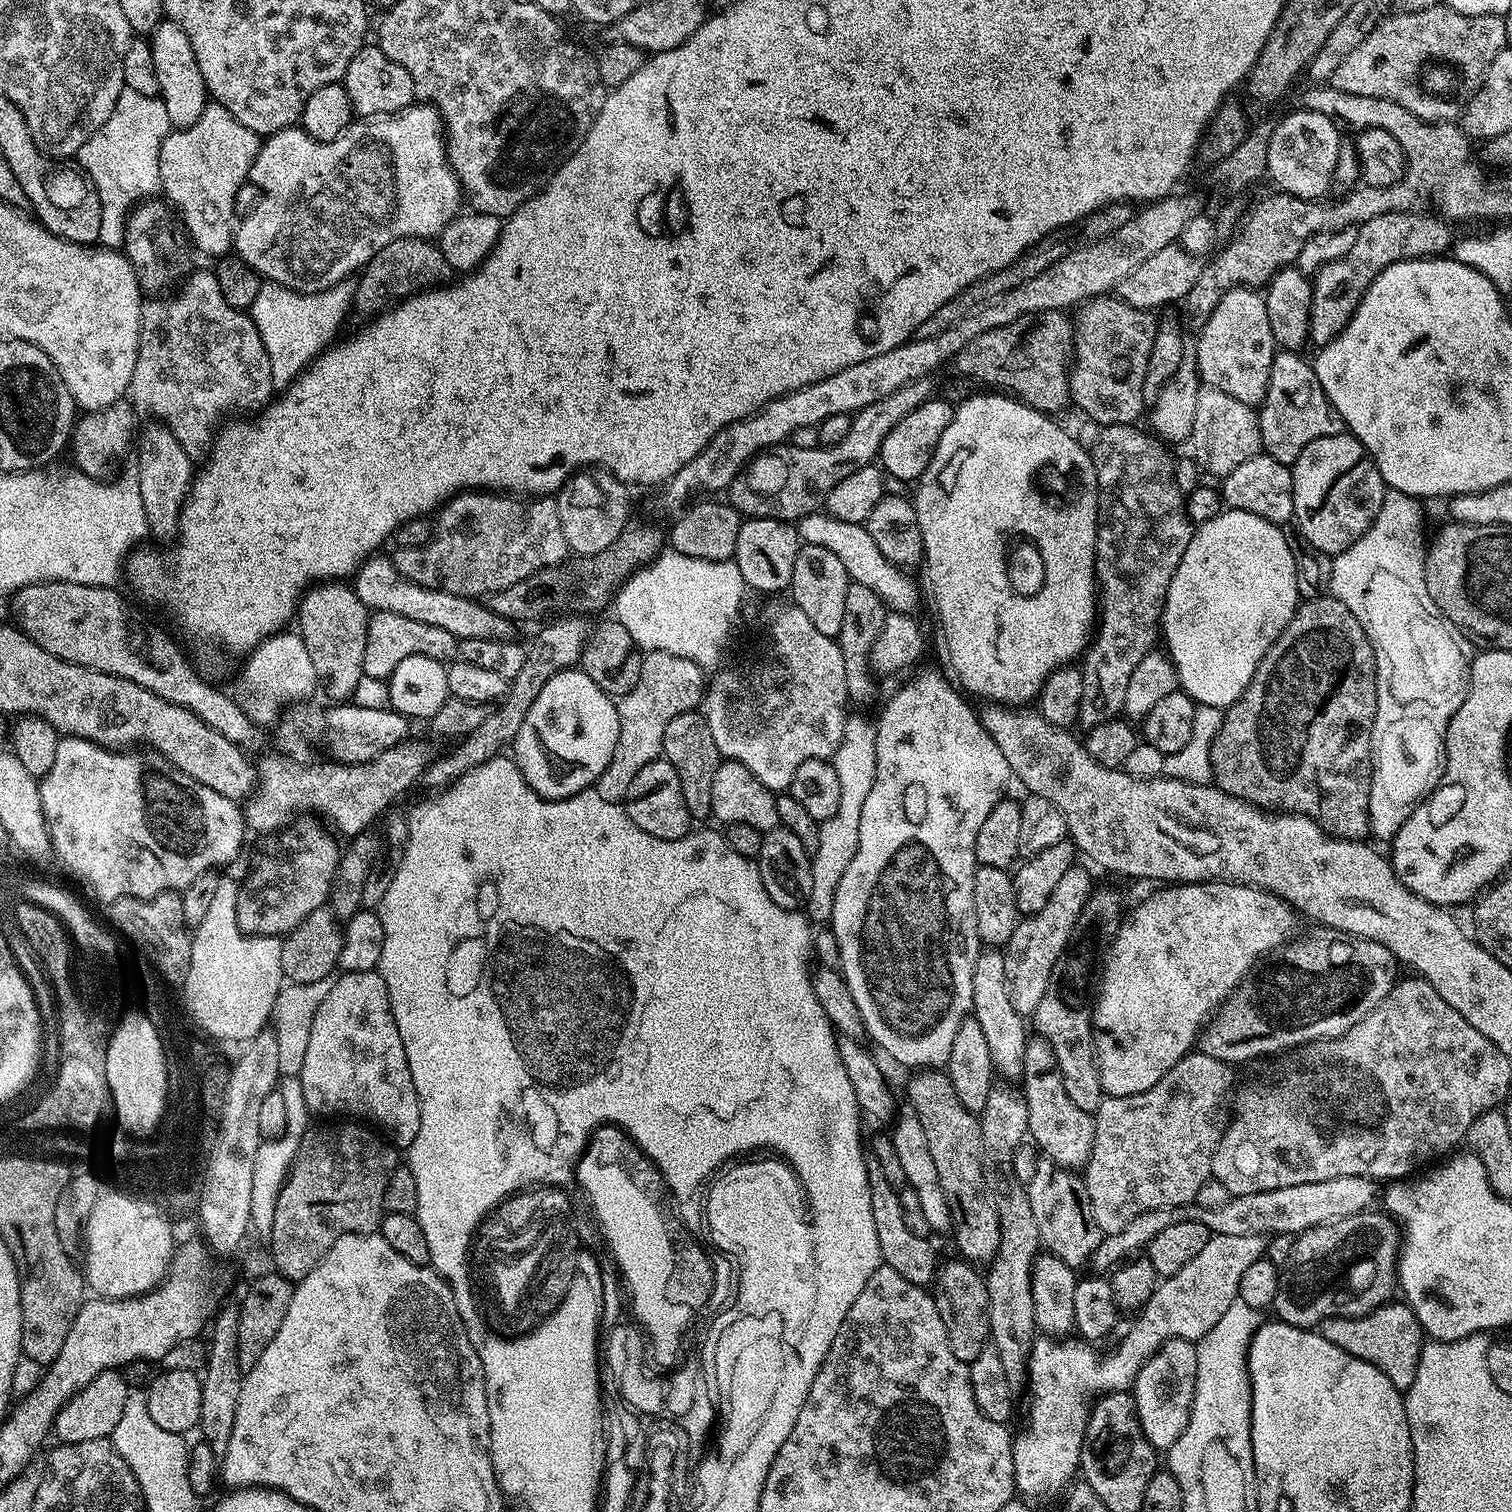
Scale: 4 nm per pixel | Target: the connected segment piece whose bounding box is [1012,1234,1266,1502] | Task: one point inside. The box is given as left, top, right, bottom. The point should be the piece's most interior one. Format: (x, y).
(1065, 1376)

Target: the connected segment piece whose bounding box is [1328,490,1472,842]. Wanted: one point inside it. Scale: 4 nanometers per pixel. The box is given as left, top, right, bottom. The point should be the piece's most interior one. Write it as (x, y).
(1422, 672)

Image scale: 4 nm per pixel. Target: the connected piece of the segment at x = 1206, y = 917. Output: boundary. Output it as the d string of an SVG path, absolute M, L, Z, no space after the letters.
M1172 882L1167 886L1157 888L1160 889L1158 889L1153 896L1146 897L1132 913L1129 911L1127 915L1123 917L1120 929L1116 931L1115 936L1111 937L1110 944L1112 944L1112 949L1108 952L1108 961L1104 964L1104 973L1102 973L1101 976L1099 973L1098 976L1100 997L1097 995L1094 1000L1094 1028L1096 1031L1094 1047L1096 1049L1096 1063L1100 1070L1100 1081L1102 1082L1105 1093L1109 1096L1133 1096L1134 1094L1142 1094L1146 1090L1150 1090L1150 1086L1158 1083L1178 1061L1193 1051L1200 1033L1204 1031L1205 1024L1215 1016L1216 1009L1236 991L1236 987L1245 980L1249 973L1251 973L1265 957L1275 953L1281 945L1293 939L1294 933L1297 931L1295 928L1298 916L1292 905L1284 900L1278 899L1272 892L1264 892L1261 888L1252 888L1249 884L1226 884L1223 882L1178 884Z

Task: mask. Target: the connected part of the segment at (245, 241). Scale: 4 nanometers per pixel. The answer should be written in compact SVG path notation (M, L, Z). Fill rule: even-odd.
M414 102L409 108L404 108L400 112L365 116L359 122L349 124L348 129L342 134L338 134L338 138L333 140L316 140L299 126L283 128L282 131L275 132L273 136L267 137L261 143L258 154L252 163L250 180L251 183L254 182L260 187L260 197L257 198L256 205L249 210L248 217L245 220L243 217L234 229L235 255L253 268L265 281L281 284L295 292L321 292L332 288L335 284L341 284L343 280L359 273L364 265L370 262L370 258L374 258L374 254L378 254L378 250L382 250L382 246L386 246L398 238L406 238L407 236L439 237L440 231L451 220L455 220L461 211L460 200L462 204L460 180L448 164L448 150L440 114L427 102Z

